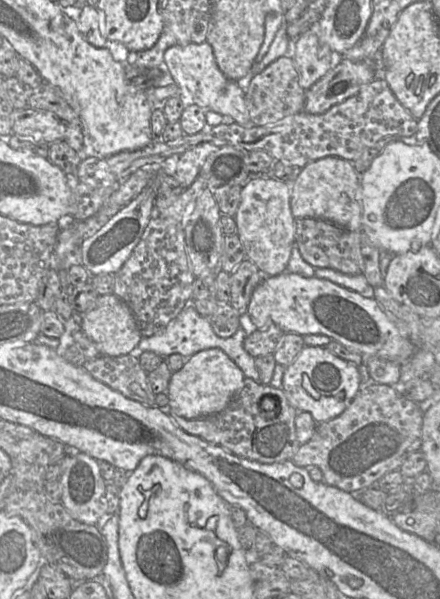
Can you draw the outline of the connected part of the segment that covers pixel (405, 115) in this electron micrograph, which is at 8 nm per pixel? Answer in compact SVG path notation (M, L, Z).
M376 78L370 83L362 86L355 95L332 106L322 114L300 112L286 116L273 124L264 126L255 126L253 124L251 128L242 127L236 122L231 124L221 124L215 127L204 126L201 132L195 135L183 134L179 139L173 142L164 143L159 138L156 138L150 145L139 150L122 151L104 158L98 158L95 156L85 157L80 159L77 169L77 178L80 180L87 179L101 182L101 180L106 177L105 172L112 172L114 175L117 175L117 188L119 188L136 173L136 170L131 169L134 161L155 154L166 156L167 169L164 169L164 171L166 174L173 176L175 163L179 159L179 156L187 150L194 148L201 142L212 142L216 145L216 148L229 146L244 149L247 152L263 150L269 153L276 161L282 161L290 166L299 168L303 168L308 163L327 156L337 156L353 163L365 150L373 147L381 139L389 136L415 136L417 127L418 120L399 102L386 80L384 78Z

